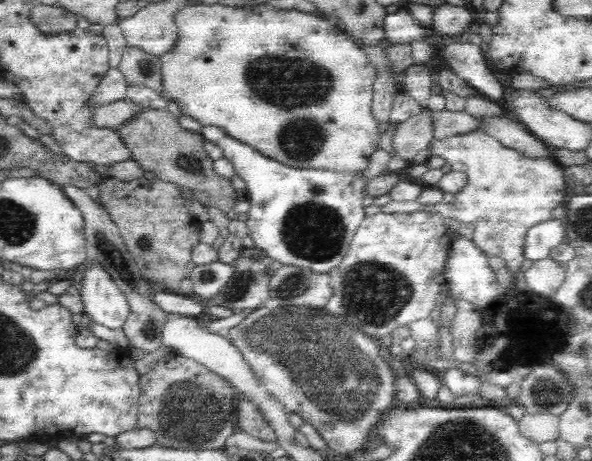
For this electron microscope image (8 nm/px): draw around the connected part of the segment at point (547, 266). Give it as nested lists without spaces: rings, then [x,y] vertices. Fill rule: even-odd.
[[[553,258],[534,262],[534,264],[525,272],[525,281],[527,289],[532,293],[539,295],[554,295],[558,287],[563,283],[566,268],[564,264],[559,263]]]

